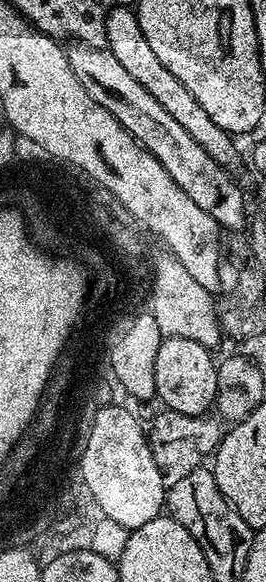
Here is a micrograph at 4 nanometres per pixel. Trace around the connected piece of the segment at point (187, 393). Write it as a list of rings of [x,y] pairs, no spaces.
[[[164,338],[161,348],[157,348],[157,368],[153,368],[155,398],[173,412],[192,418],[206,415],[214,407],[218,390],[218,365],[211,356],[212,351],[196,340]]]

